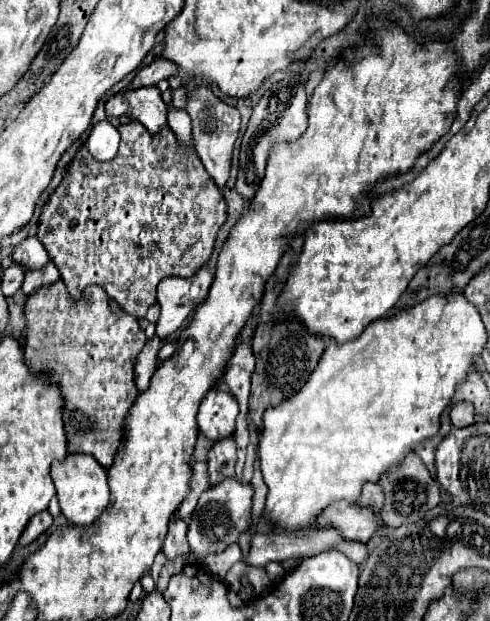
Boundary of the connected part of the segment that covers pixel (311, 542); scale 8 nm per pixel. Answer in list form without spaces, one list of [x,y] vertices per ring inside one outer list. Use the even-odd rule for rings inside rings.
[[[332,528],[316,534],[254,534],[250,550],[242,560],[248,566],[266,566],[268,562],[282,562],[292,556],[310,558],[342,540]]]

